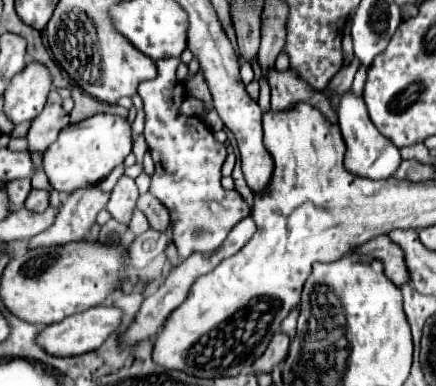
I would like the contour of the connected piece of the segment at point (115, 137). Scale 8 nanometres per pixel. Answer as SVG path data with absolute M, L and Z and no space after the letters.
M93 115L79 123L67 125L55 143L43 153L43 169L49 177L49 185L59 193L73 193L81 187L91 187L103 181L113 167L125 161L133 147L133 131L127 117L119 115Z

